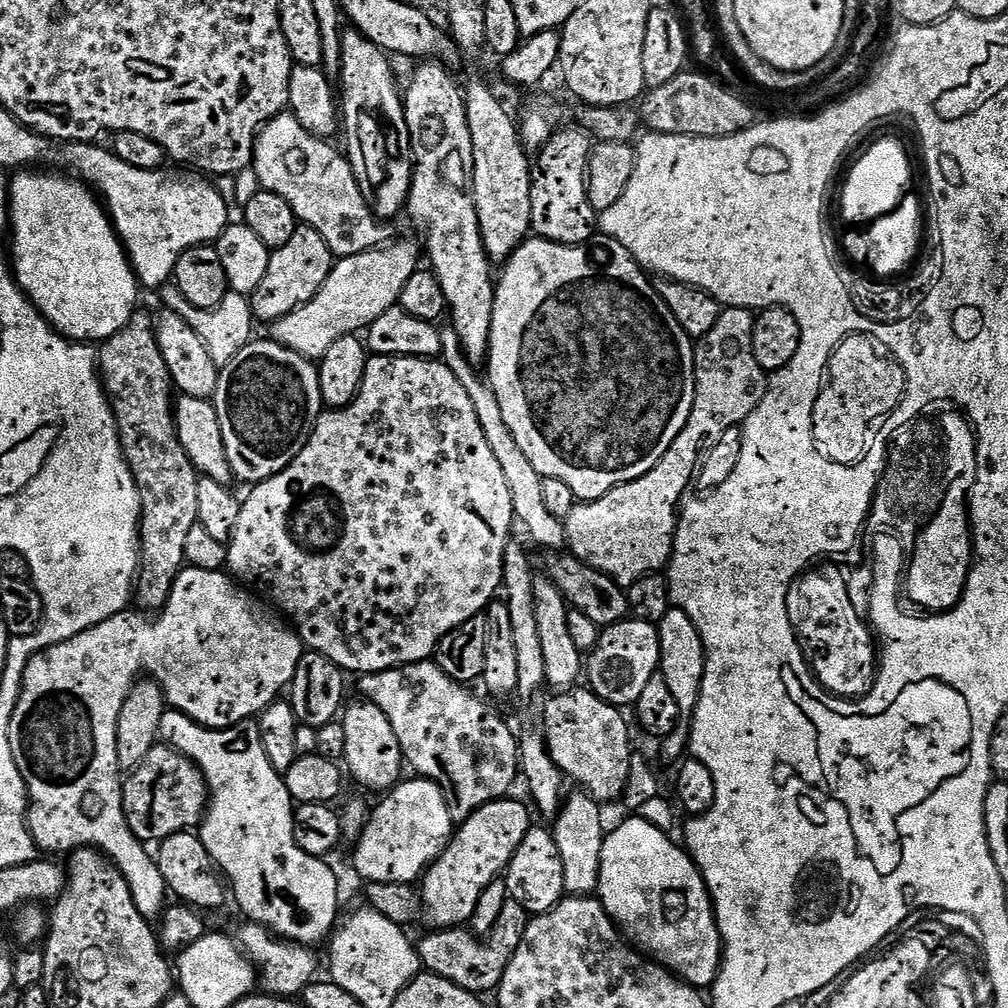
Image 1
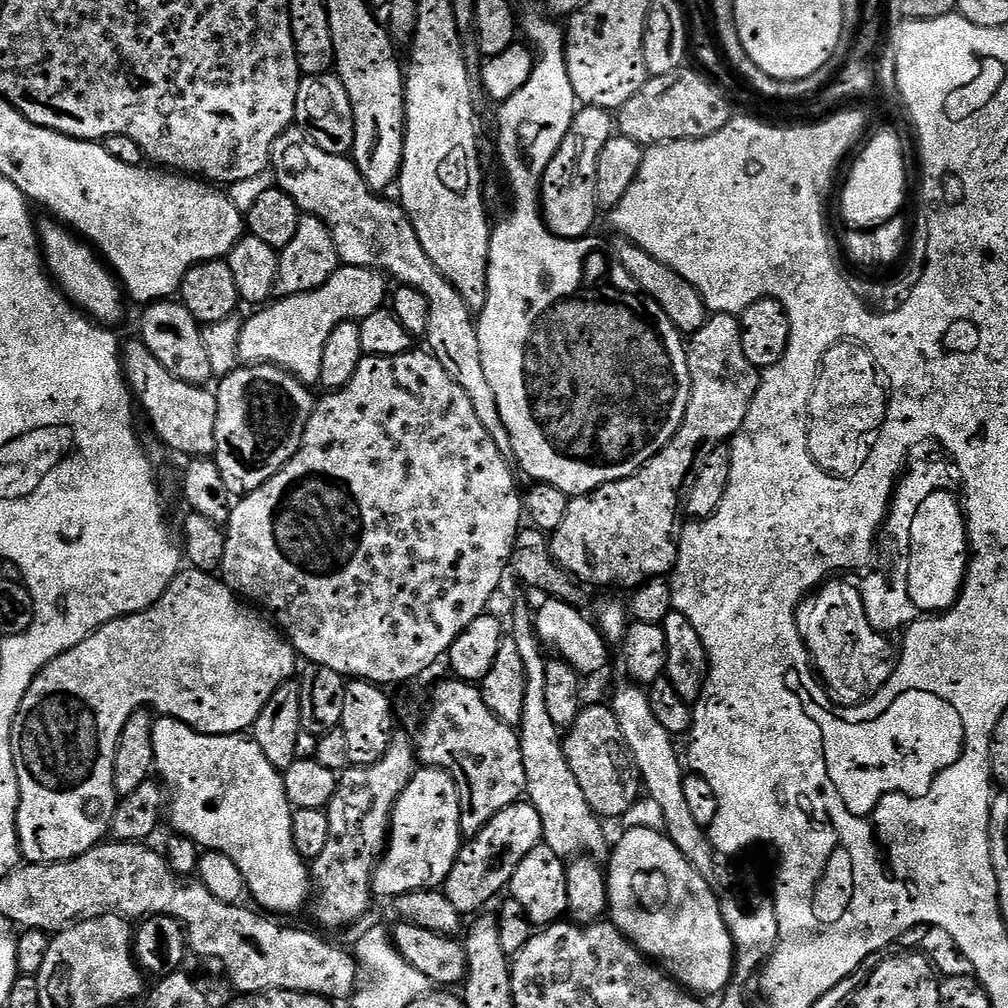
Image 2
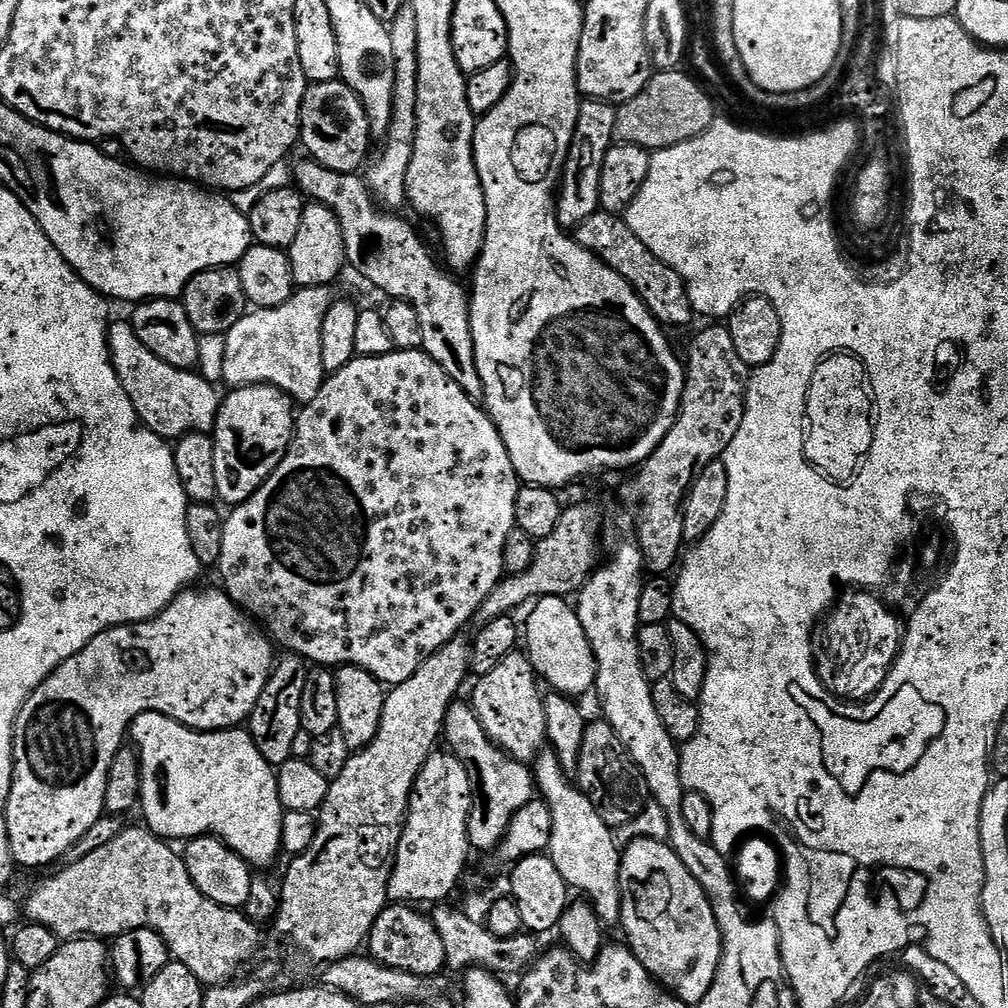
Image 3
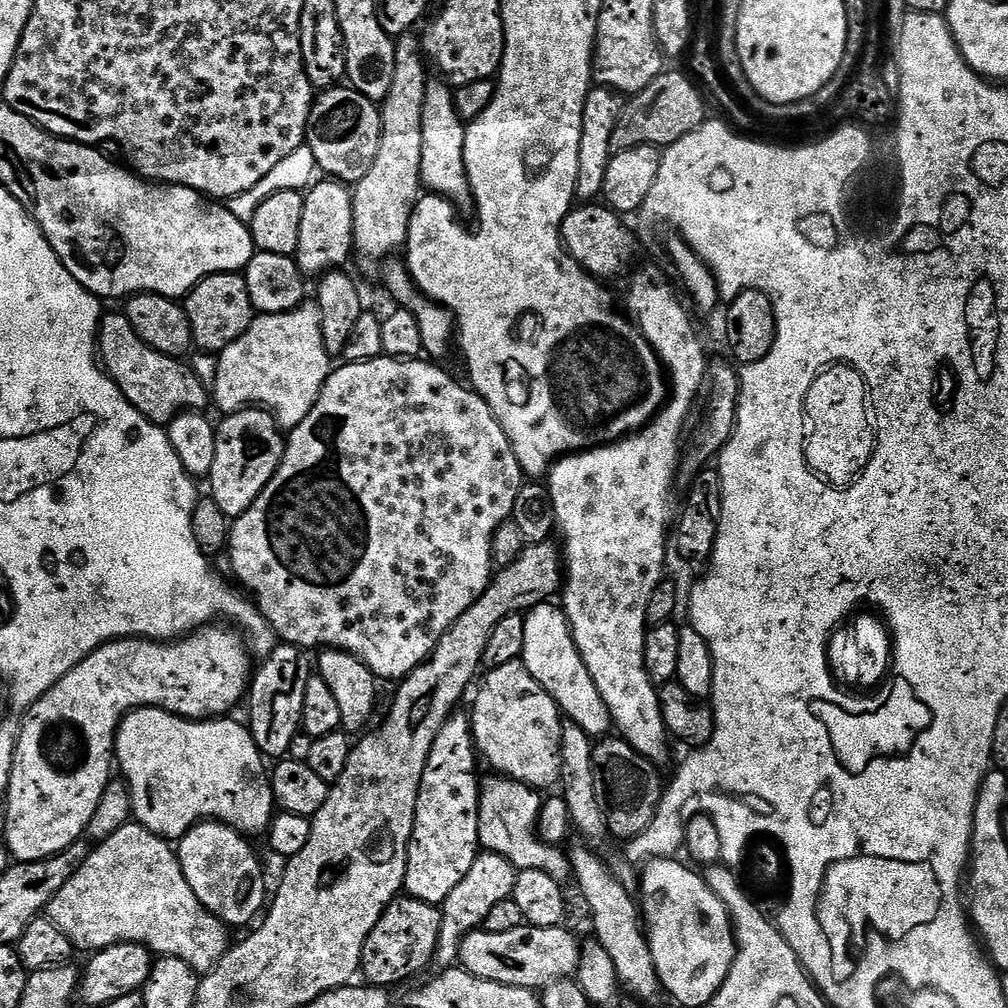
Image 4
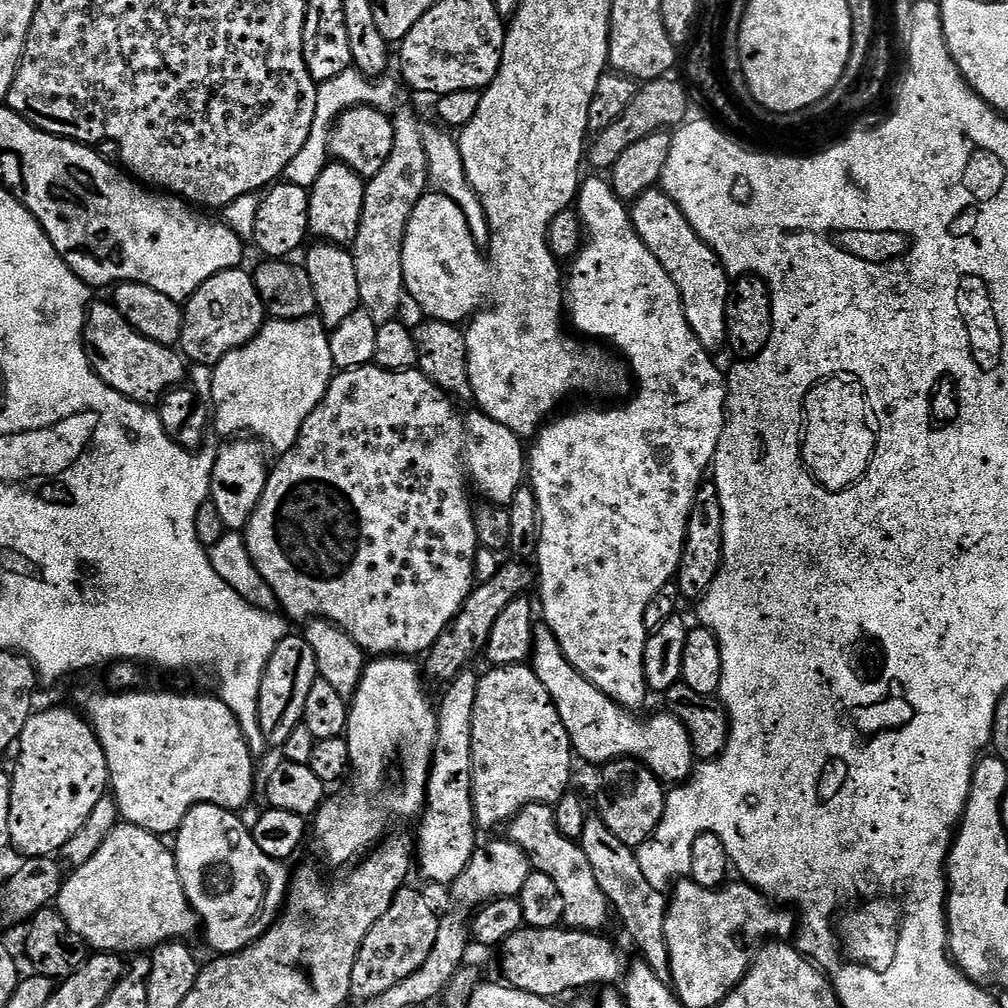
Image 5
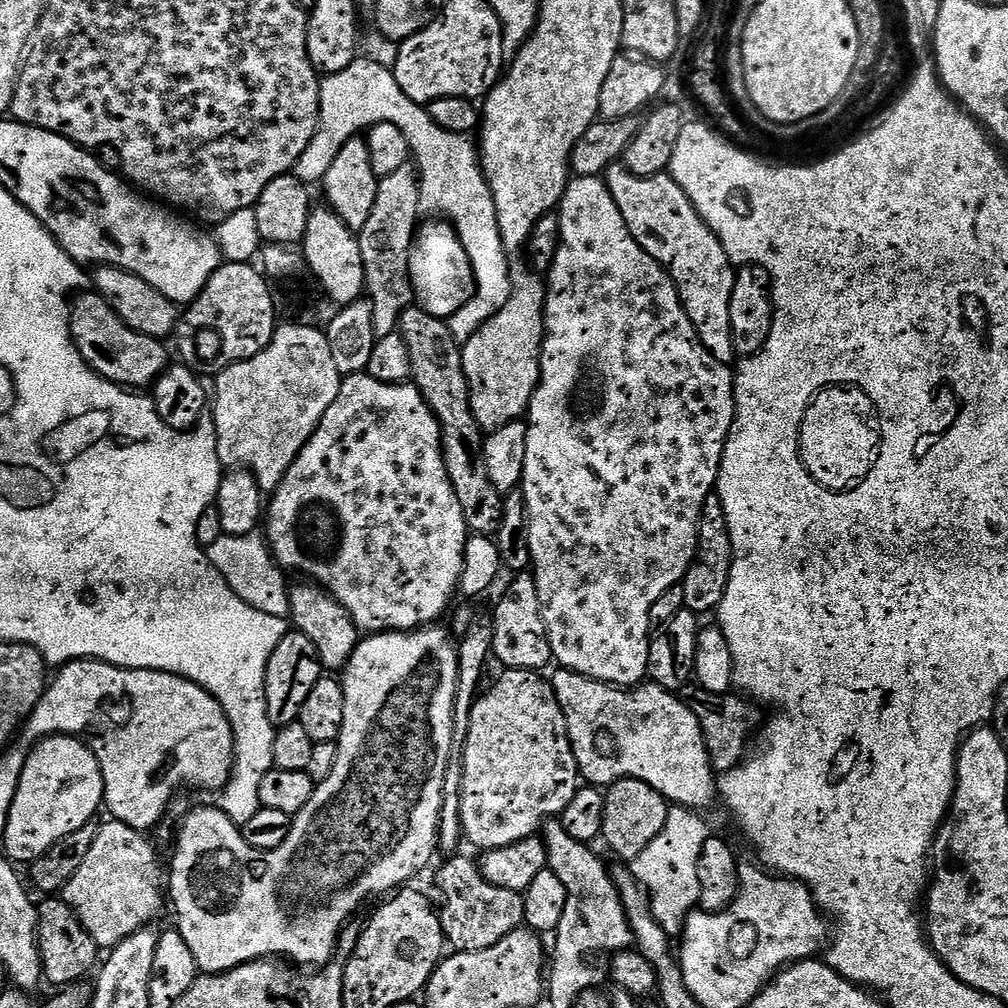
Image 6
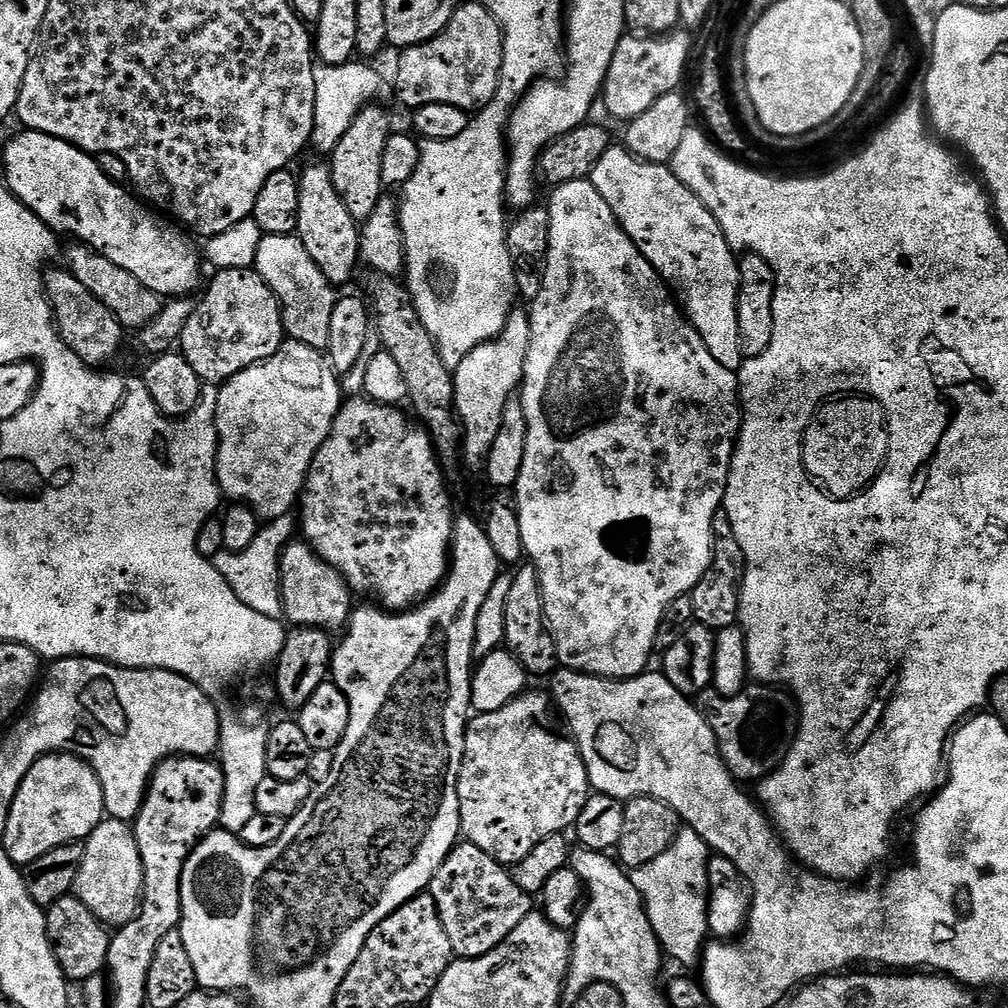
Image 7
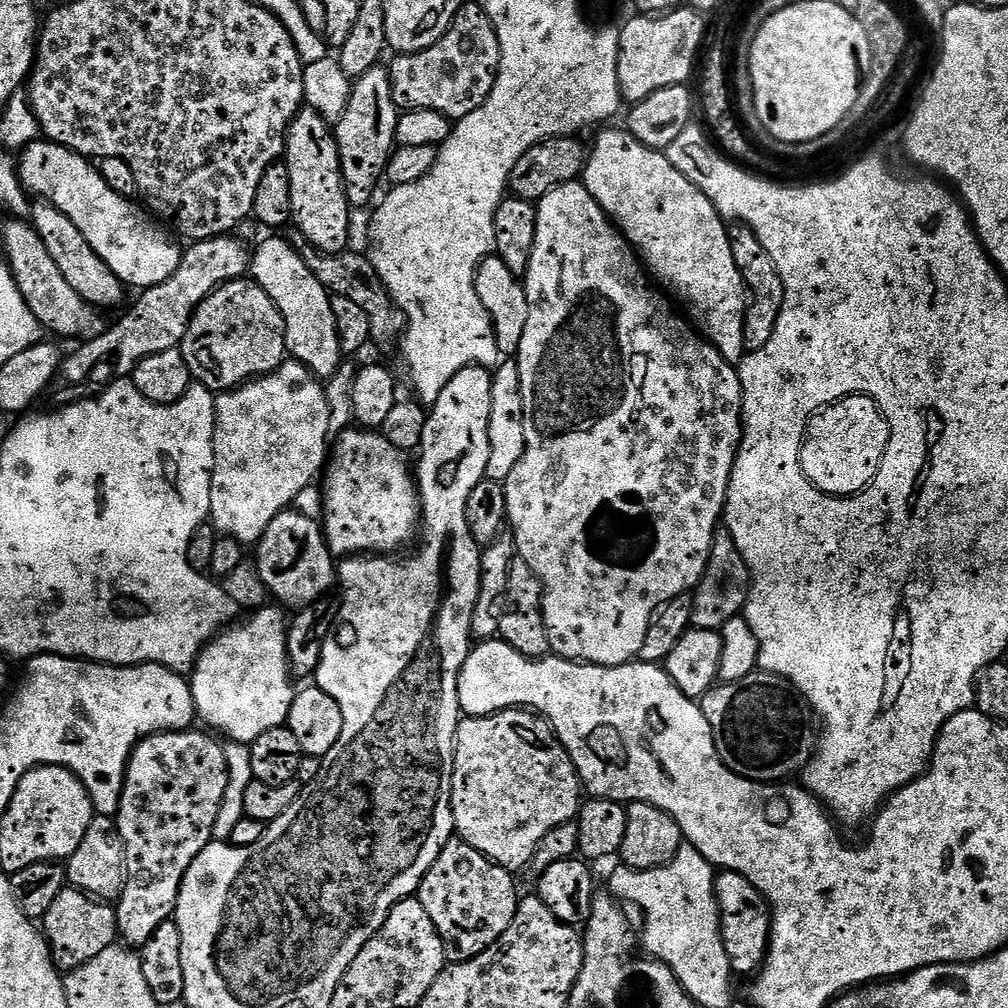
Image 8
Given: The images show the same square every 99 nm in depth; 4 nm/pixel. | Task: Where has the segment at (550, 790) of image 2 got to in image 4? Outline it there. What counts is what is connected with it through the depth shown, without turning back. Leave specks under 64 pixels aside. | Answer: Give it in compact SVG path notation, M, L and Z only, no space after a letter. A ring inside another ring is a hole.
M588 846L576 848L570 852L572 876L592 911L592 928L594 938L610 954L610 962L614 962L616 976L620 980L623 991L633 992L640 1000L652 1000L661 995L660 979L654 970L654 960L648 949L645 929L642 927L642 913L634 899L633 893L622 886L612 875L611 867L603 864Z

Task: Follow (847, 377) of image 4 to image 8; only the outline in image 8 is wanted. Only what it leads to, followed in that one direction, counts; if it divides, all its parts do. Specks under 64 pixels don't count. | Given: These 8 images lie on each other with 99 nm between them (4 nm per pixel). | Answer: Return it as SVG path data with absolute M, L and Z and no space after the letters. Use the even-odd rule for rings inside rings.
M846 396L827 404L808 420L800 451L802 470L813 489L847 498L864 491L879 474L891 430L880 408L868 396Z

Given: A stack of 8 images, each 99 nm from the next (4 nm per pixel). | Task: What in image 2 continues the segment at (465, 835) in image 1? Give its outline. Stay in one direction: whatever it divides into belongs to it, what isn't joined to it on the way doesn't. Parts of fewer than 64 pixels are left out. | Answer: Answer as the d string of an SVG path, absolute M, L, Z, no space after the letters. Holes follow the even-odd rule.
M521 798L516 803L506 806L474 837L461 847L458 858L450 870L448 879L442 885L442 891L454 902L454 910L462 914L476 914L483 904L488 904L500 891L507 889L514 878L514 870L518 870L518 862L530 854L543 841L542 818L538 818L538 810Z

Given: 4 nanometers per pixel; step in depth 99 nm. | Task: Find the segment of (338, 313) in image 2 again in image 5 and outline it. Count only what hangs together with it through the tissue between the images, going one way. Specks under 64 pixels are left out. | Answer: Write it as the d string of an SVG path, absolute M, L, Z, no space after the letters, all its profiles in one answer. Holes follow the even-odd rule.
M313 314L297 320L269 319L260 333L246 346L230 350L212 368L214 386L212 387L211 411L214 413L214 428L224 438L240 438L251 434L257 441L263 442L276 454L289 452L298 442L302 422L320 405L334 375L334 365L330 354L330 332L324 327L319 315Z

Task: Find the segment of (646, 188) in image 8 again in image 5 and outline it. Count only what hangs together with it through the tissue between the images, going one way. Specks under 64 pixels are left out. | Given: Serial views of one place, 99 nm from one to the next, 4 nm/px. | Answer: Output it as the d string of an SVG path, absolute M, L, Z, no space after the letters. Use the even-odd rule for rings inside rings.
M659 187L651 188L637 200L631 201L632 225L636 237L643 242L646 250L662 262L662 270L670 274L674 286L678 286L686 322L694 330L694 338L702 342L708 352L719 354L725 351L728 342L726 330L726 306L730 291L730 277L718 254L690 226L686 214Z

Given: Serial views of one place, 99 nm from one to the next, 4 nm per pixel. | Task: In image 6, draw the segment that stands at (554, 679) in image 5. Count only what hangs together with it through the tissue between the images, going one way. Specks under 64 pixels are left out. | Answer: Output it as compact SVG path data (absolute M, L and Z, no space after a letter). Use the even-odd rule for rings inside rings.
M556 670L550 676L550 683L564 711L576 765L580 767L581 777L589 785L607 786L626 778L638 778L654 786L654 790L658 790L669 802L717 799L718 780L704 745L704 735L698 726L698 718L694 718L694 714L684 705L679 695L651 682L625 690L567 670Z

